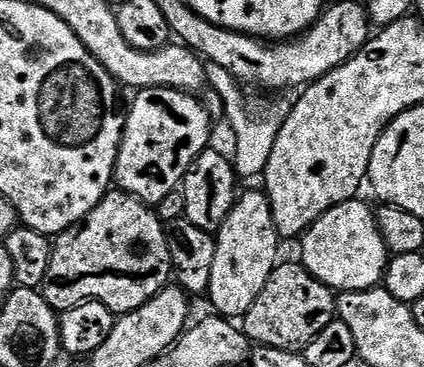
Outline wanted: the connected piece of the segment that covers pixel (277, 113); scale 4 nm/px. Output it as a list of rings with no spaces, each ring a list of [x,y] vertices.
[[[206,61],[204,65],[208,86],[221,99],[227,121],[233,131],[235,141],[233,164],[236,176],[241,179],[243,177],[247,179],[251,177],[258,178],[262,176],[265,167],[268,165],[269,157],[273,151],[273,143],[276,142],[276,137],[280,133],[285,119],[291,114],[292,102],[279,99],[273,102],[265,111],[255,113],[243,93],[245,92],[244,88],[240,85],[240,82],[235,80],[235,77],[230,75],[229,71],[225,71],[223,67],[212,61]]]

